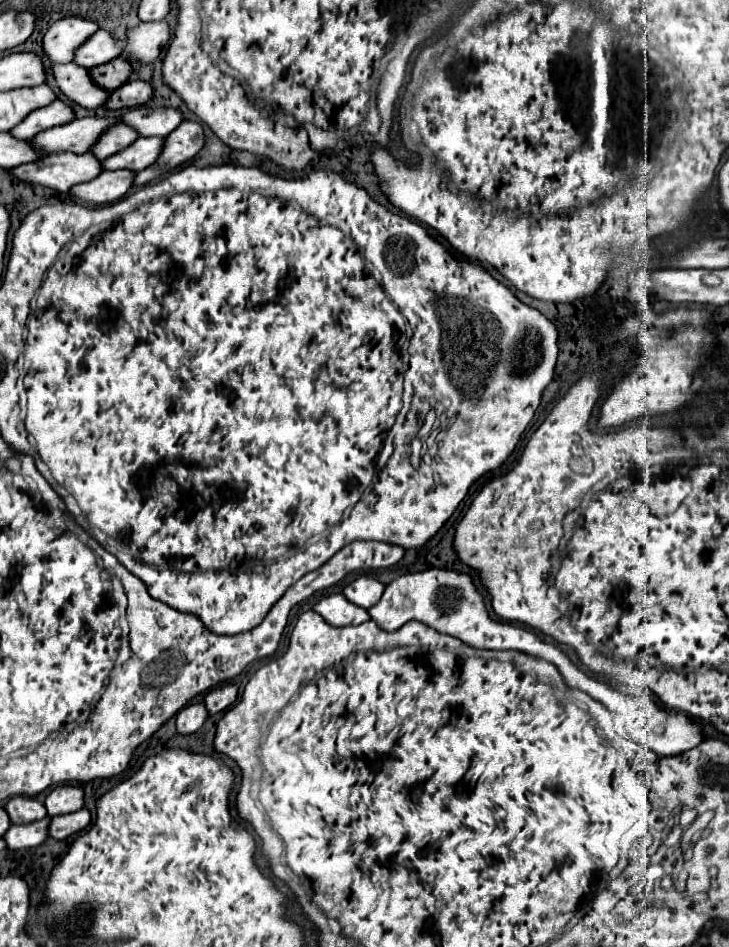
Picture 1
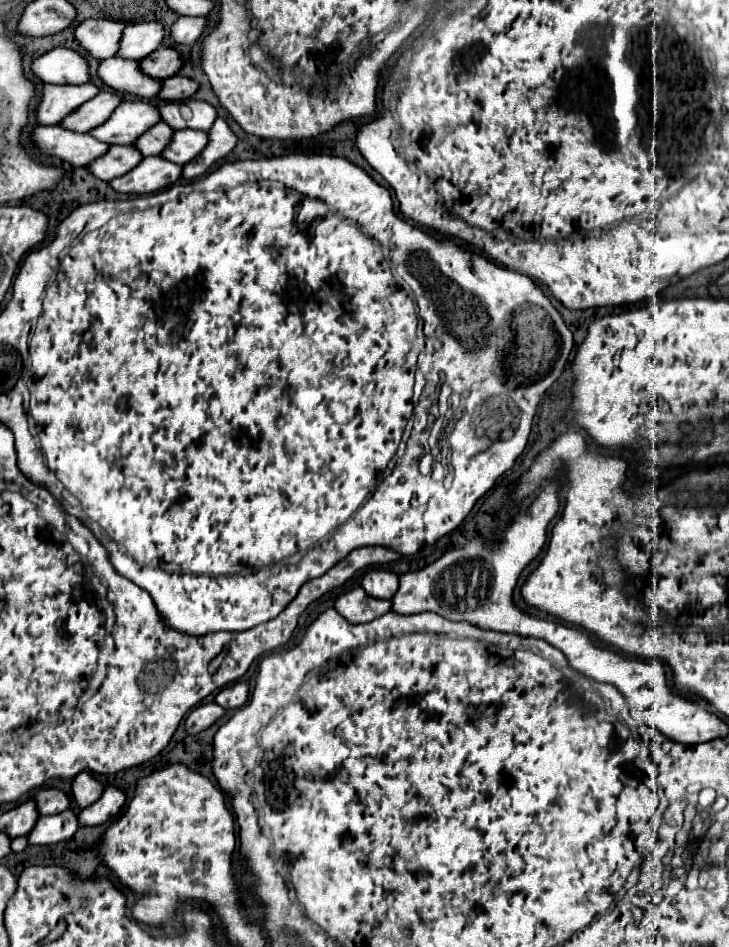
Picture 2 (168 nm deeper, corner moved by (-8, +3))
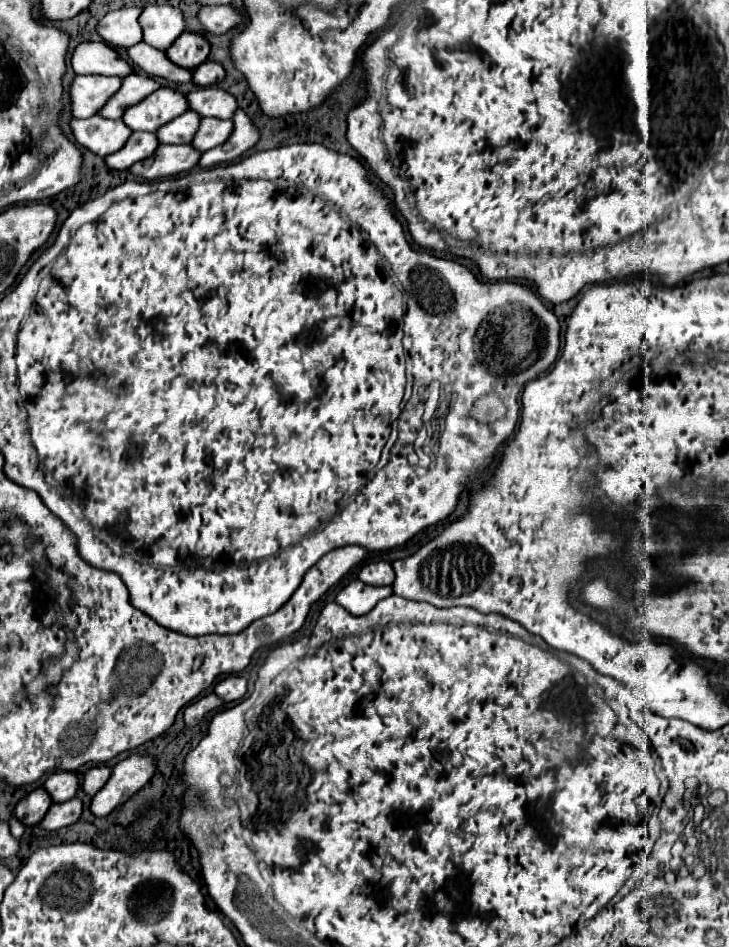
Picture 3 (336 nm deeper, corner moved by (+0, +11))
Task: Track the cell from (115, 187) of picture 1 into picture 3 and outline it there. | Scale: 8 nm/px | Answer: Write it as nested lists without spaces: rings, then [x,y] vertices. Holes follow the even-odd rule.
[[[161,144],[151,158],[147,158],[145,162],[133,164],[129,168],[129,172],[143,180],[177,176],[187,170],[193,170],[199,156],[201,156],[201,152],[193,150],[193,146],[187,146],[187,144],[181,144],[181,146],[163,146]]]

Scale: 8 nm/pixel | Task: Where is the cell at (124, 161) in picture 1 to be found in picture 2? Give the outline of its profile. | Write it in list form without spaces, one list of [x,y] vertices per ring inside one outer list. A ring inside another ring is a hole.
[[[177,130],[171,144],[163,150],[163,158],[177,162],[177,164],[185,164],[191,162],[193,158],[197,158],[197,154],[201,154],[201,150],[205,150],[205,146],[209,144],[209,134],[201,132],[201,130]]]

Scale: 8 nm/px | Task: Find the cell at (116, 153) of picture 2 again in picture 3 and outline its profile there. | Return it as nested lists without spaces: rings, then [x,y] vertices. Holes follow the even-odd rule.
[[[133,132],[121,150],[117,150],[115,154],[109,154],[105,158],[105,164],[111,170],[127,170],[131,164],[141,162],[147,156],[151,156],[157,146],[159,146],[159,142],[157,142],[155,134],[151,134],[151,132]]]

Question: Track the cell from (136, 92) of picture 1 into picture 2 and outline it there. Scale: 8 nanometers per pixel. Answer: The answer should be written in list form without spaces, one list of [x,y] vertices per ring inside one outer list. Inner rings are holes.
[[[173,76],[163,80],[163,90],[159,94],[161,100],[189,100],[199,90],[199,82],[187,78],[187,76]]]

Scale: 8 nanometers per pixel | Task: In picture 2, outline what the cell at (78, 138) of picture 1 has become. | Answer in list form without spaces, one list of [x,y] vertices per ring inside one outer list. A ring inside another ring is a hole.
[[[139,100],[123,102],[105,126],[99,126],[89,134],[109,144],[133,144],[145,130],[149,130],[149,126],[155,126],[157,122],[161,122],[159,106]]]

